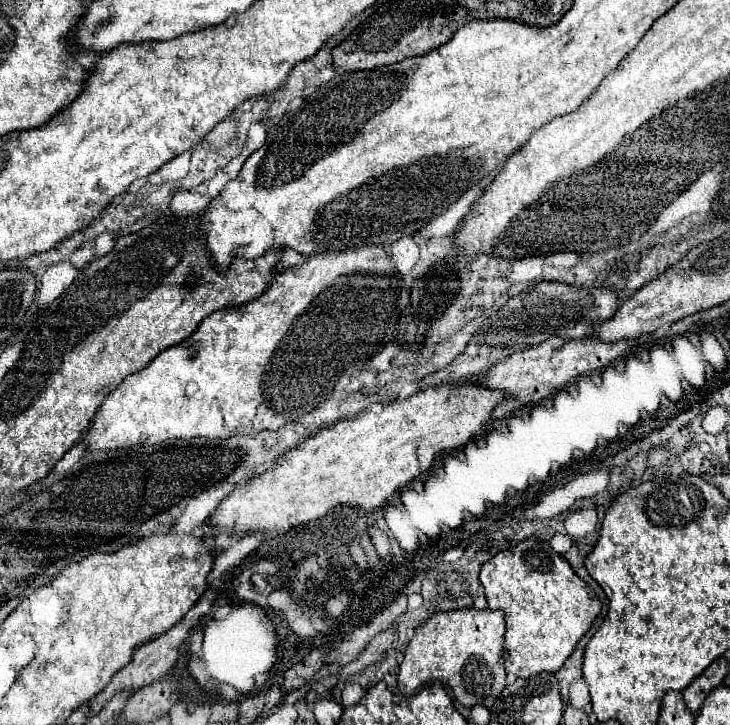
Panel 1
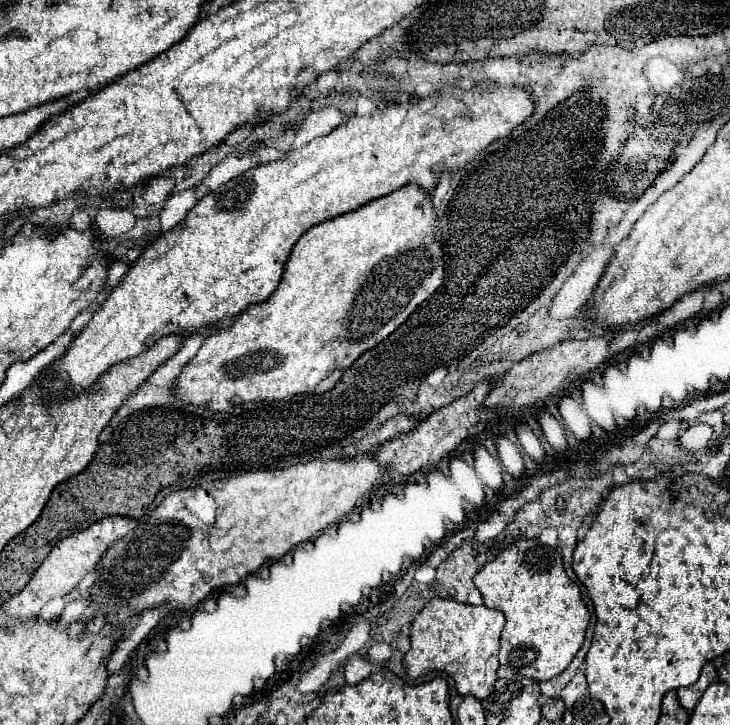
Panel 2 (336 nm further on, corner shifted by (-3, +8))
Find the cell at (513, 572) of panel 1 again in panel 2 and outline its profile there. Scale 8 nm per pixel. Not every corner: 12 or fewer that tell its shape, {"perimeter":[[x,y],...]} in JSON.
{"perimeter":[[515,542],[473,580],[501,610],[499,662],[569,666],[589,610],[553,546]]}

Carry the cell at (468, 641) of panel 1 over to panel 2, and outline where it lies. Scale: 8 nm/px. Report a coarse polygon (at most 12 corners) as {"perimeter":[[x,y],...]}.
{"perimeter":[[435,598],[411,624],[403,668],[445,670],[461,696],[497,680],[505,616]]}

